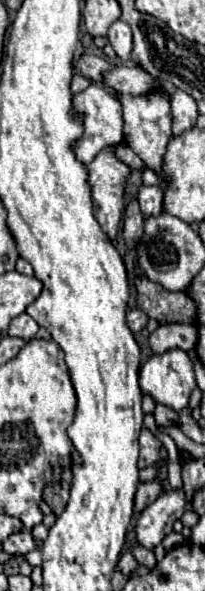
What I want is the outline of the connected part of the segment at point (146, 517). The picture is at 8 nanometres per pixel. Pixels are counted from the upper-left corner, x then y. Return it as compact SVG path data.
M168 490L156 502L148 504L136 522L138 542L146 548L156 548L172 532L172 524L182 518L186 504L184 490Z

